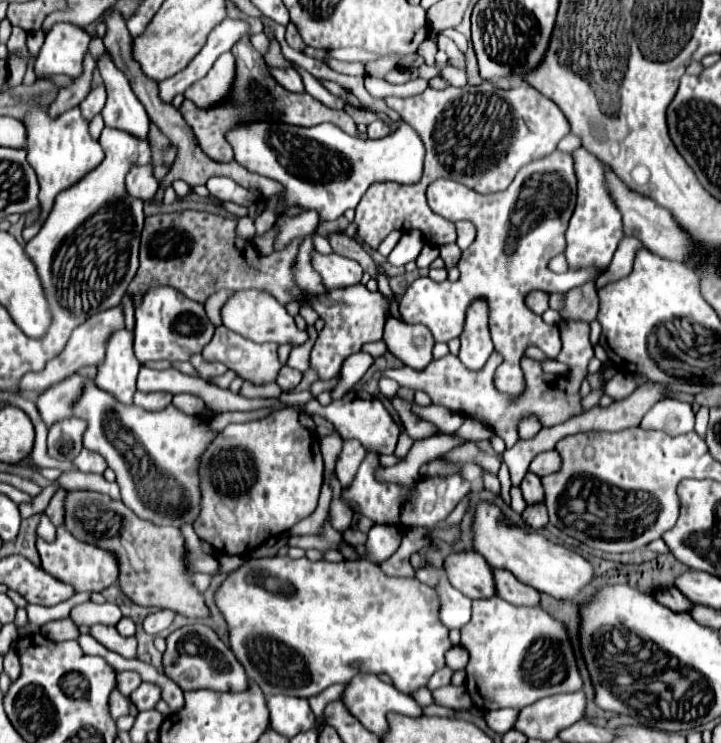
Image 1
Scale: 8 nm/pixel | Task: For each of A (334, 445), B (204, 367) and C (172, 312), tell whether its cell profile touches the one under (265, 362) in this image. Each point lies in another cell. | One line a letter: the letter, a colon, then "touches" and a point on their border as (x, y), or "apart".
A: apart
B: touches (214, 360)
C: touches (210, 340)

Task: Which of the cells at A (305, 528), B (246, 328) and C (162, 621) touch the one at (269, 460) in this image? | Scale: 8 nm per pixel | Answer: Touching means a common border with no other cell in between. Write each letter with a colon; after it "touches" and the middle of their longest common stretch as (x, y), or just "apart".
A: touches (314, 509)
B: apart
C: apart

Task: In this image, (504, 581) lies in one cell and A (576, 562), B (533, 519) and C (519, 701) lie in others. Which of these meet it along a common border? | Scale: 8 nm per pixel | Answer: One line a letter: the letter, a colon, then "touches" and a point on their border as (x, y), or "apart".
A: touches (518, 579)
B: apart
C: touches (516, 604)

